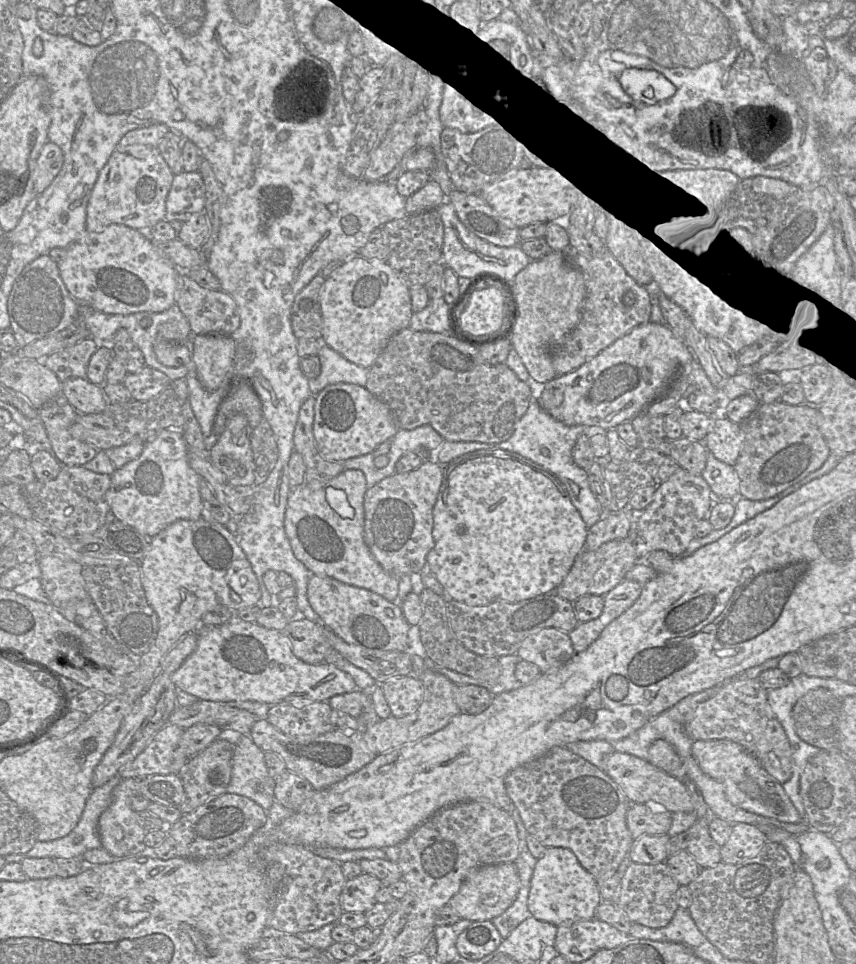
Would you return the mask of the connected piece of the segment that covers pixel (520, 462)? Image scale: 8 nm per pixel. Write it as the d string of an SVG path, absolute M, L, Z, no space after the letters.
M501 449L478 450L440 465L443 482L433 509L434 548L427 555L426 571L439 581L445 591L445 596L469 606L485 606L497 600L517 603L553 593L570 571L577 556L583 551L588 529L559 479L531 460Z

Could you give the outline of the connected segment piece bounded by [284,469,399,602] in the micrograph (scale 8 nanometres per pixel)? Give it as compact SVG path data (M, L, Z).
M359 469L344 470L324 485L303 483L289 493L284 528L294 556L312 575L367 589L392 602L398 596L399 578L383 569L365 542L366 491L366 478Z

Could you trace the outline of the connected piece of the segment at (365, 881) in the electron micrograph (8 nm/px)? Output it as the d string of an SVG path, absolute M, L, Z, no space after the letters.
M364 872L346 880L340 895L343 912L367 912L376 903L375 895L381 887L382 883L377 877Z

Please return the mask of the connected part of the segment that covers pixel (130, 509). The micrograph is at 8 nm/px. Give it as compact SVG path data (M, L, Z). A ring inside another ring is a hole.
M164 429L154 441L144 445L138 458L116 469L111 475L111 485L106 493L107 502L114 516L149 538L178 520L200 519L203 507L199 491L201 477L191 468L188 452L189 447L180 429Z

